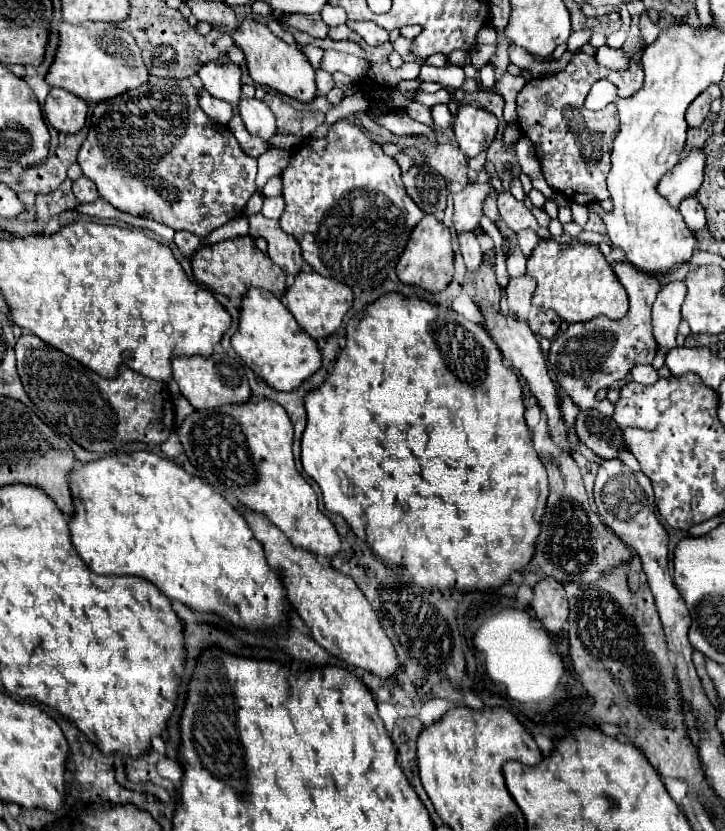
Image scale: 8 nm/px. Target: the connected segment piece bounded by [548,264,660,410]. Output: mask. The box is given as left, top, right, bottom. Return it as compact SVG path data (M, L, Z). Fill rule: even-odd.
M614 264L614 272L620 284L630 296L630 310L620 320L610 320L606 316L596 316L588 322L570 324L552 340L548 352L550 368L556 374L556 382L580 410L596 408L596 392L600 388L612 388L616 382L622 382L636 364L652 364L658 344L652 334L652 304L660 290L656 278L636 272L628 264Z

